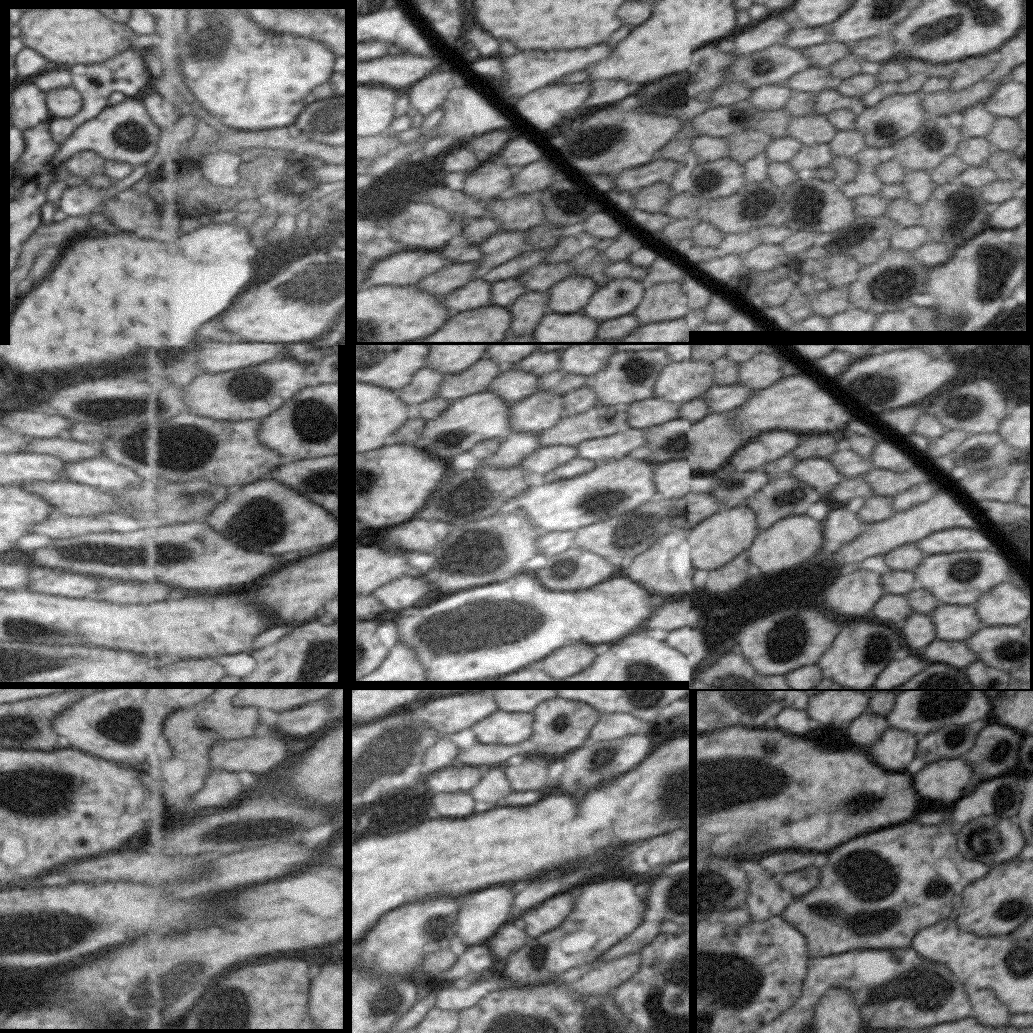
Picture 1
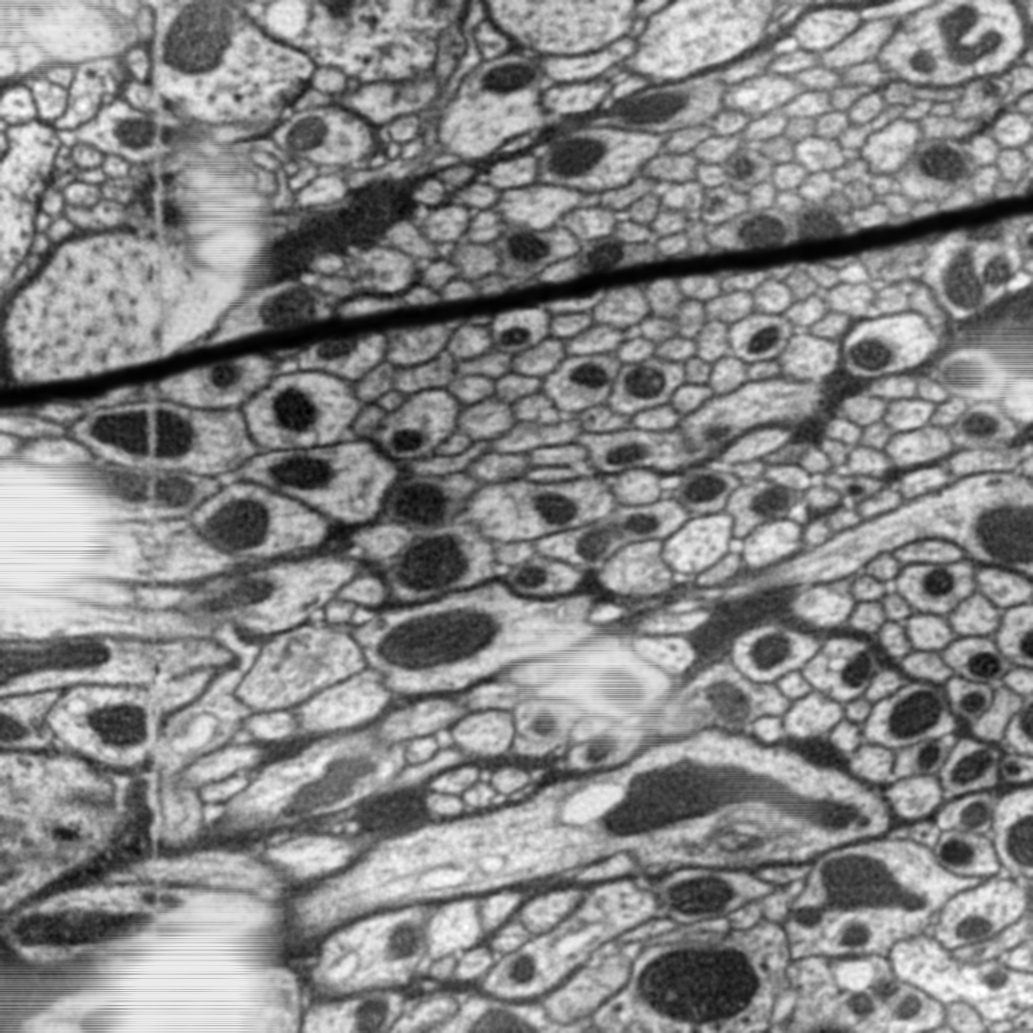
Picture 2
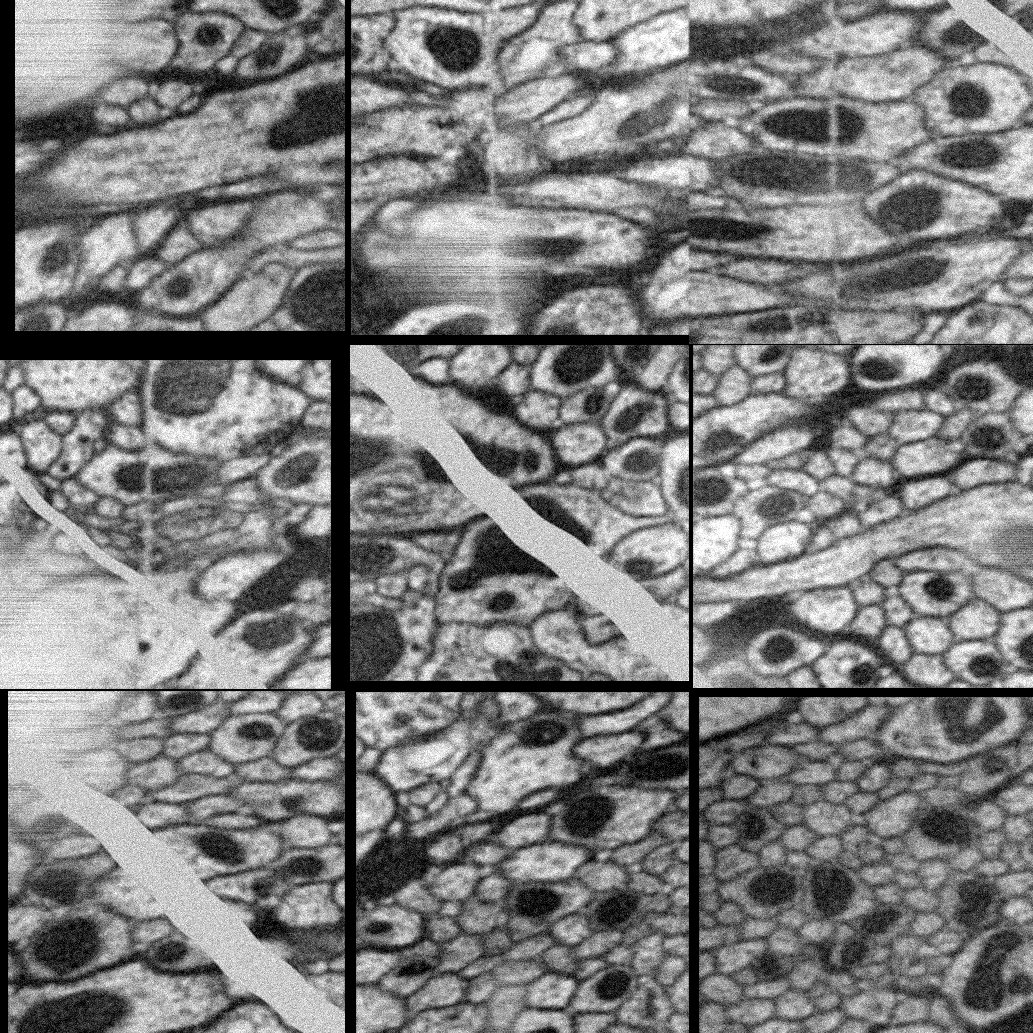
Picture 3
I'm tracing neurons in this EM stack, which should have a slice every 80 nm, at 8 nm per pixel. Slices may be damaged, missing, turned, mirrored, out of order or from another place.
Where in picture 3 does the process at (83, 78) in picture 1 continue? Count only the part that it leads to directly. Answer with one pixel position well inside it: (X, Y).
(76, 447)

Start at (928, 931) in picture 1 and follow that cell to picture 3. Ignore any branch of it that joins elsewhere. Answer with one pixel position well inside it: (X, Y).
(635, 663)

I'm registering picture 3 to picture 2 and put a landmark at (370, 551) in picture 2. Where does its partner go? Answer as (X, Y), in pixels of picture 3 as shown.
(17, 930)

